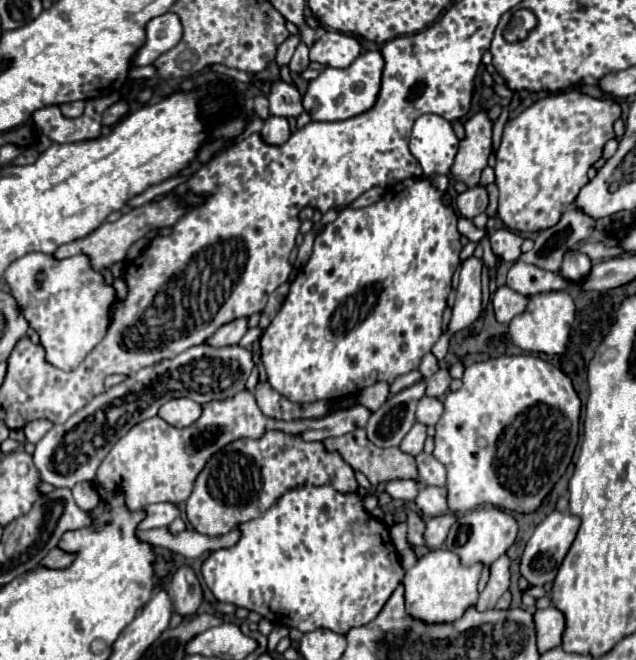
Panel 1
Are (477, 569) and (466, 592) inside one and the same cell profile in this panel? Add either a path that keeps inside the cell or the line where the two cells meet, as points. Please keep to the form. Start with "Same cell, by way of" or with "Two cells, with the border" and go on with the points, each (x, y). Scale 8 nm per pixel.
Same cell, by way of (468, 581)

